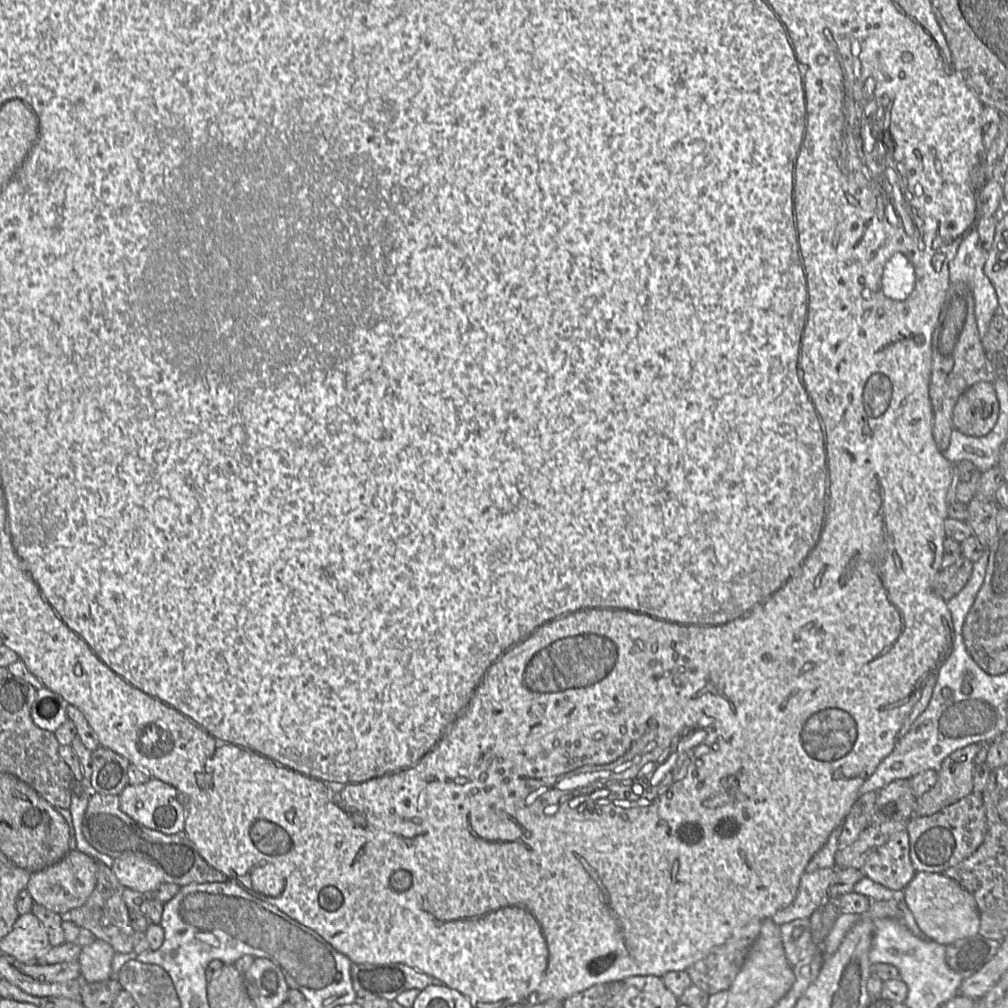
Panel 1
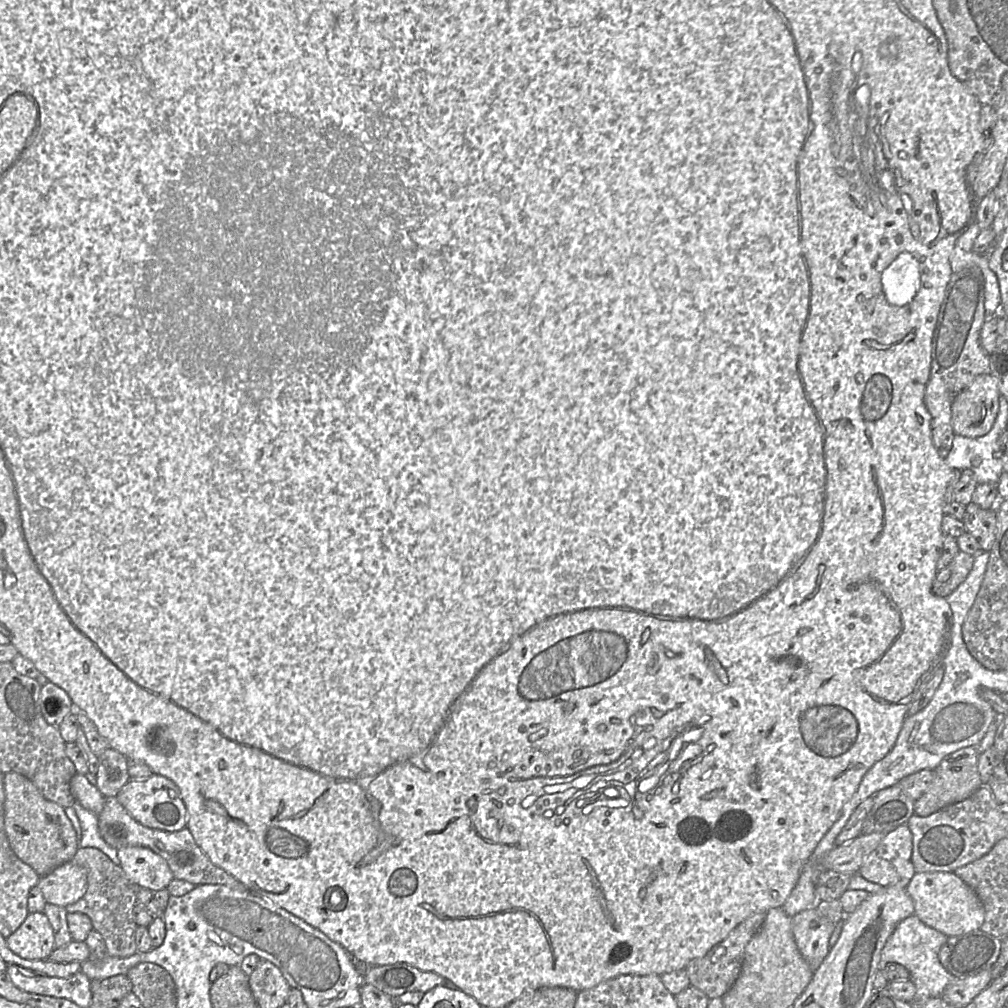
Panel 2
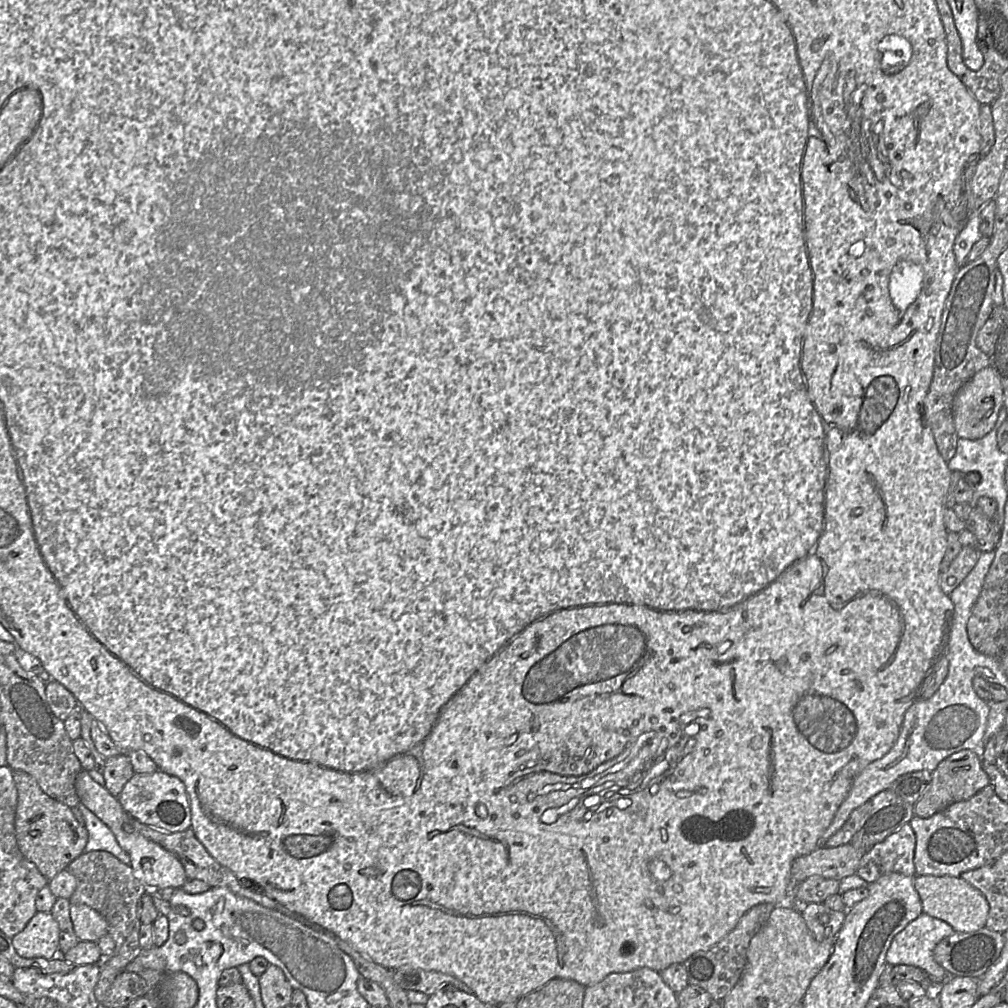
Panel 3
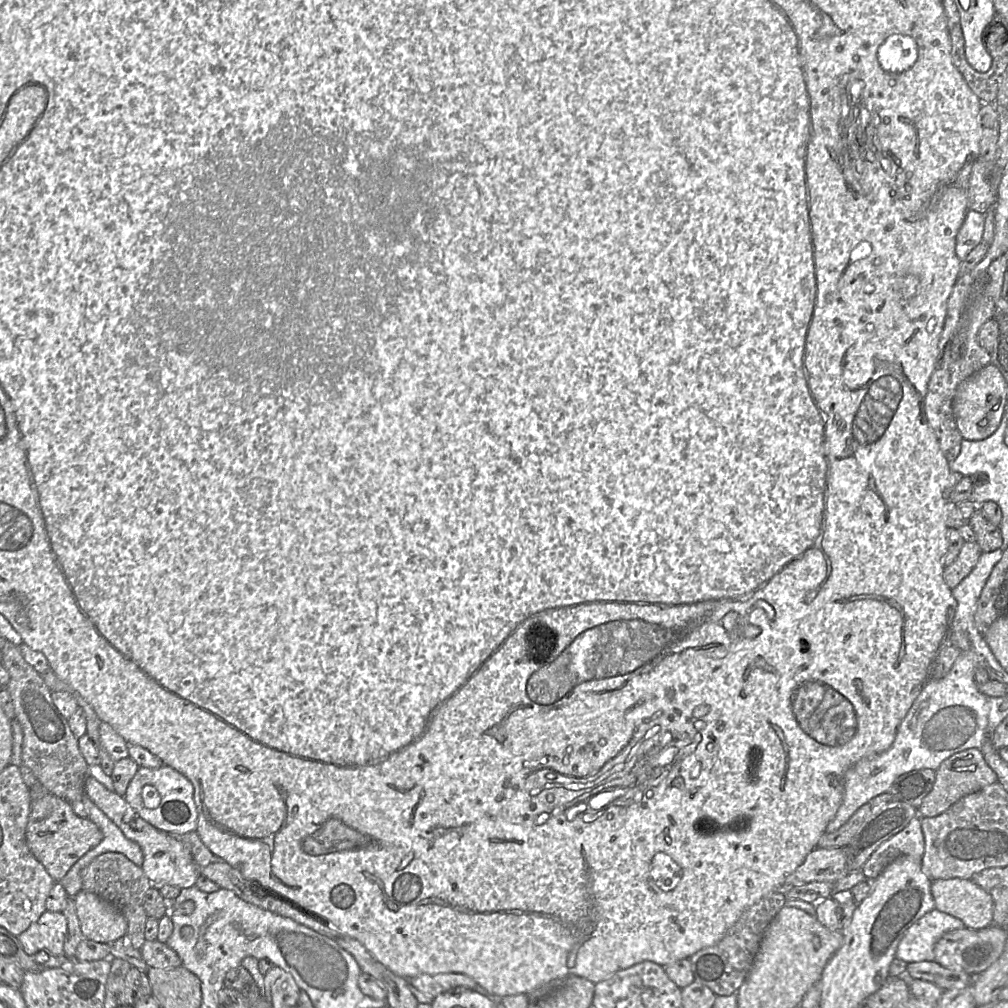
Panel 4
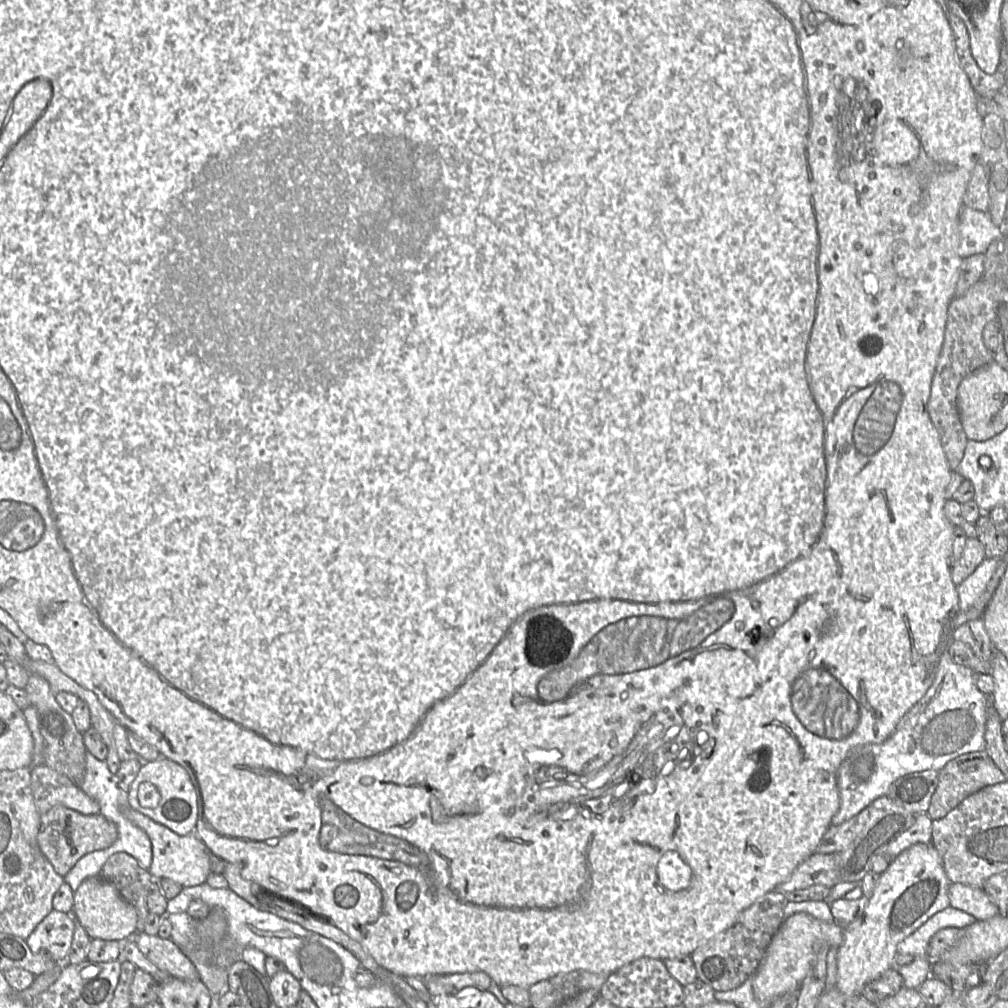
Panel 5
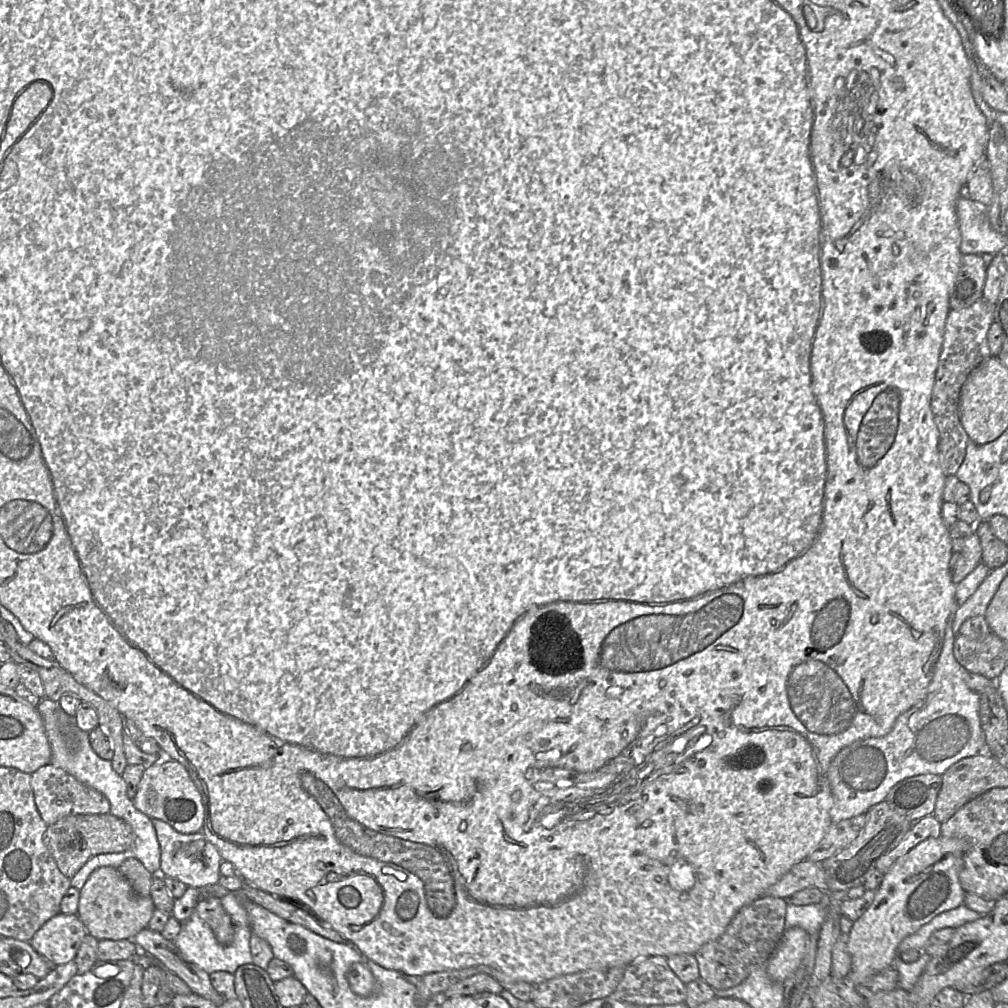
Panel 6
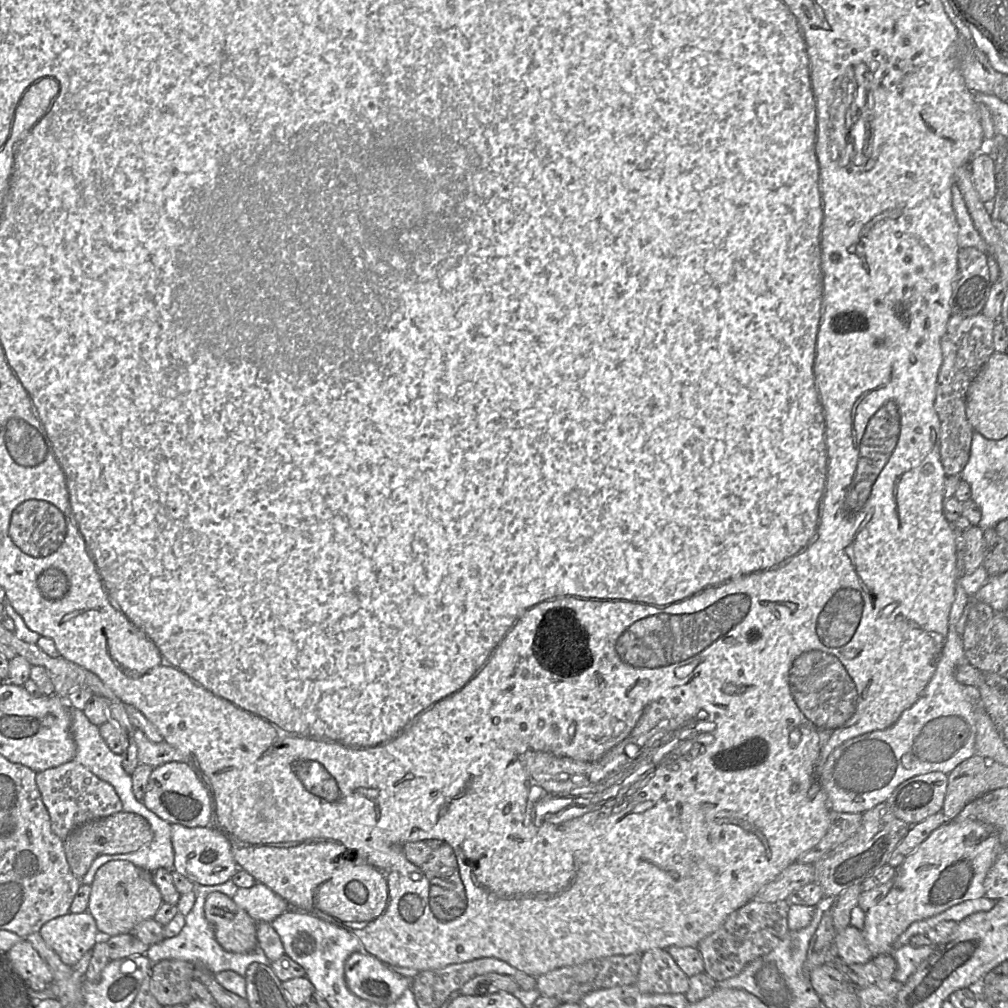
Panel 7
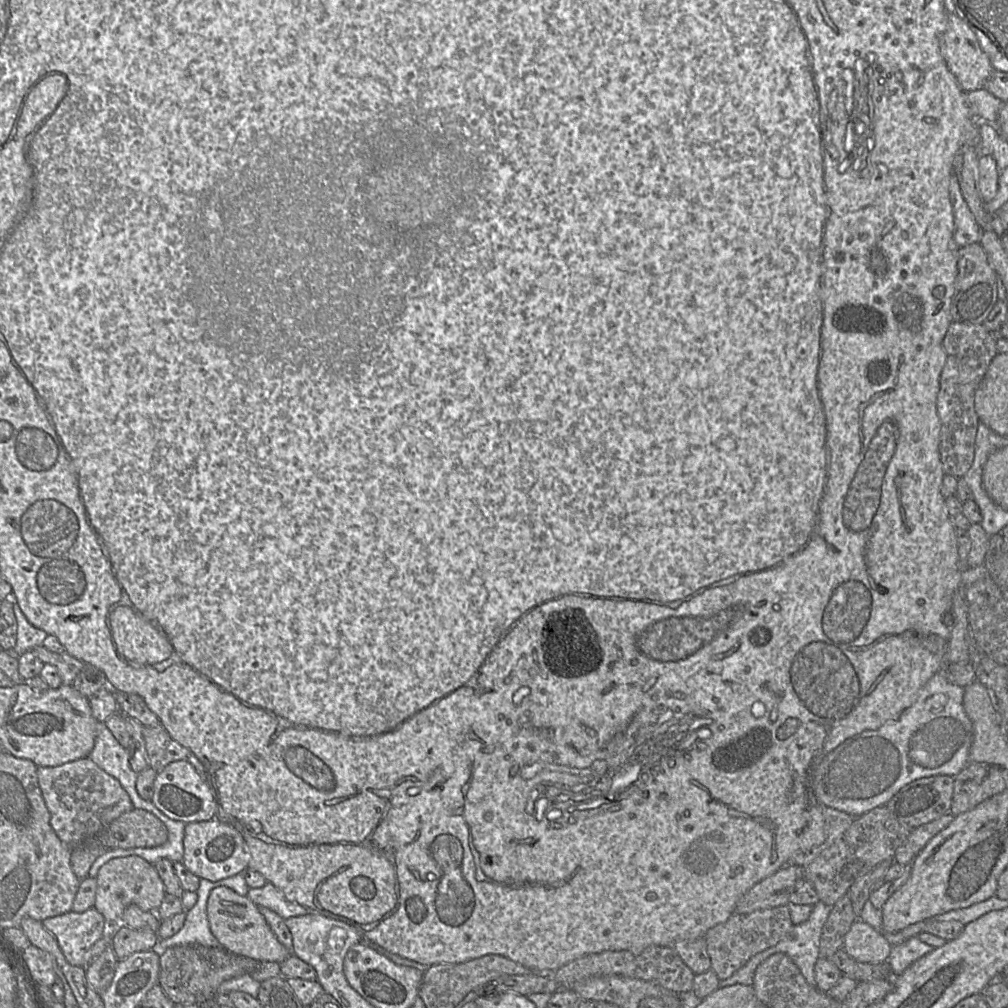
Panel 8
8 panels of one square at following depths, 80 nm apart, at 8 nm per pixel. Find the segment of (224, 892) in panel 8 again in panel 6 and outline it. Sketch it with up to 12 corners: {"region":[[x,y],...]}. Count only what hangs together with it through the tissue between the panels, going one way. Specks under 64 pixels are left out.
{"region":[[218,897],[201,899],[194,911],[223,945],[234,939],[231,917]]}

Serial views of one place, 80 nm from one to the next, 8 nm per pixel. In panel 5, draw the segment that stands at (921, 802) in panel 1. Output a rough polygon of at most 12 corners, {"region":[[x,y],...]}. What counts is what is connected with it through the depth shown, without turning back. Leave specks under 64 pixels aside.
{"region":[[986,751],[950,760],[926,814],[944,818],[965,798],[1006,782]]}

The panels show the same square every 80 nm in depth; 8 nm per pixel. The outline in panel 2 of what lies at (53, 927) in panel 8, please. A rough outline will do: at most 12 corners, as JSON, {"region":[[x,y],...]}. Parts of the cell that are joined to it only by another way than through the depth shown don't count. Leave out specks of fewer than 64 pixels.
{"region":[[43,912],[29,913],[6,943],[28,960],[48,959],[53,928]]}

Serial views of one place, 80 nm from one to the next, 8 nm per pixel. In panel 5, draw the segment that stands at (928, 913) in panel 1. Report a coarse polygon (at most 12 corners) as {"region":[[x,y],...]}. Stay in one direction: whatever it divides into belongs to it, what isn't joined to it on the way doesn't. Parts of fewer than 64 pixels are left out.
{"region":[[951,883],[950,907],[977,921],[999,915],[983,888]]}

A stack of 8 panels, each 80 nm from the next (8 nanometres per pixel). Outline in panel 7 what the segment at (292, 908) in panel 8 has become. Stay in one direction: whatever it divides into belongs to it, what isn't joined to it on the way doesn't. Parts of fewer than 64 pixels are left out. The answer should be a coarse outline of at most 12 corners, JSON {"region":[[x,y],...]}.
{"region":[[258,882],[232,899],[256,924],[292,908]]}

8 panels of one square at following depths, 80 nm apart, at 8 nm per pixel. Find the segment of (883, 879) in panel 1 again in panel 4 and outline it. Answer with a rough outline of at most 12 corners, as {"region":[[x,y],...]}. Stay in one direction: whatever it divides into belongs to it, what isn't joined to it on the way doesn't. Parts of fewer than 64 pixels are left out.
{"region":[[921,817],[883,842],[861,872],[876,879],[901,856],[921,861]]}

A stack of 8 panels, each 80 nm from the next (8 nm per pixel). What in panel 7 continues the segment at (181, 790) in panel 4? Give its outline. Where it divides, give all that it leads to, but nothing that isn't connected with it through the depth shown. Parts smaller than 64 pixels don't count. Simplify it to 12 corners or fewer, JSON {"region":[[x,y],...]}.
{"region":[[184,761],[154,768],[142,803],[170,824],[209,826],[212,804]]}

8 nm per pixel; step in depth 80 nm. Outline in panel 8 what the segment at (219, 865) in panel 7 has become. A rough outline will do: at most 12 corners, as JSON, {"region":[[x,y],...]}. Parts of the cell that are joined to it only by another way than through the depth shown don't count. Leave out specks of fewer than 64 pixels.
{"region":[[215,817],[186,823],[182,863],[219,881],[248,868],[243,836]]}

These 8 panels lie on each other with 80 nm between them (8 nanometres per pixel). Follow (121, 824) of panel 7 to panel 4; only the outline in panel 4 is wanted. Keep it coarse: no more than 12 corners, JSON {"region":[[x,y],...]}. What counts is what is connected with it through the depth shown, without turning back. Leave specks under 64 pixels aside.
{"region":[[27,767],[27,846],[58,882],[101,842]]}

